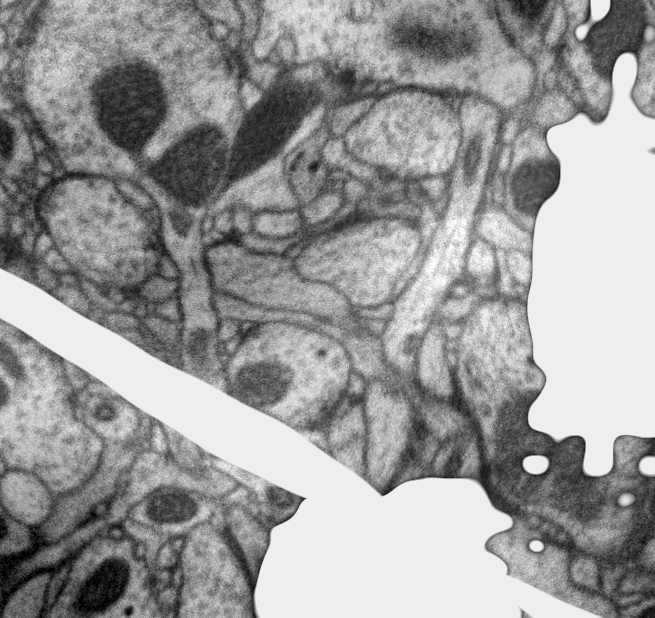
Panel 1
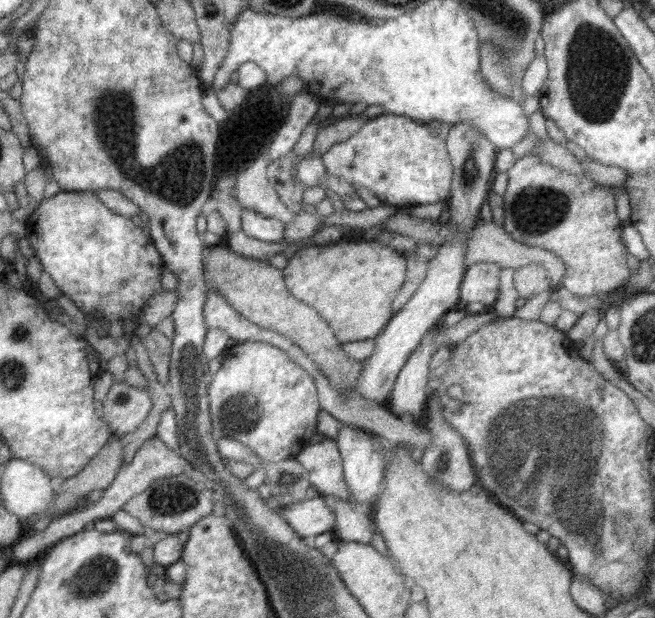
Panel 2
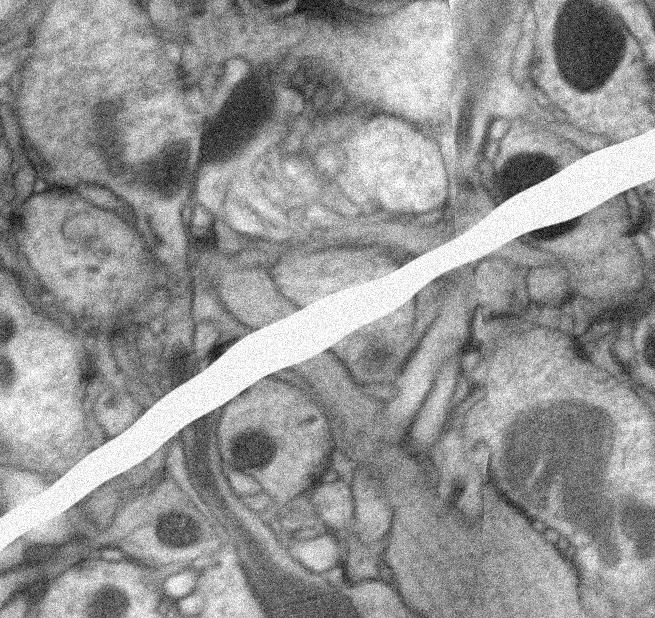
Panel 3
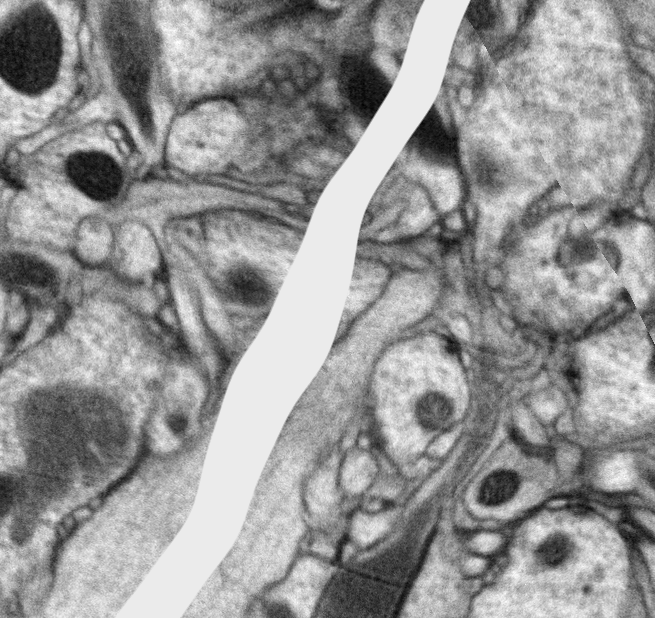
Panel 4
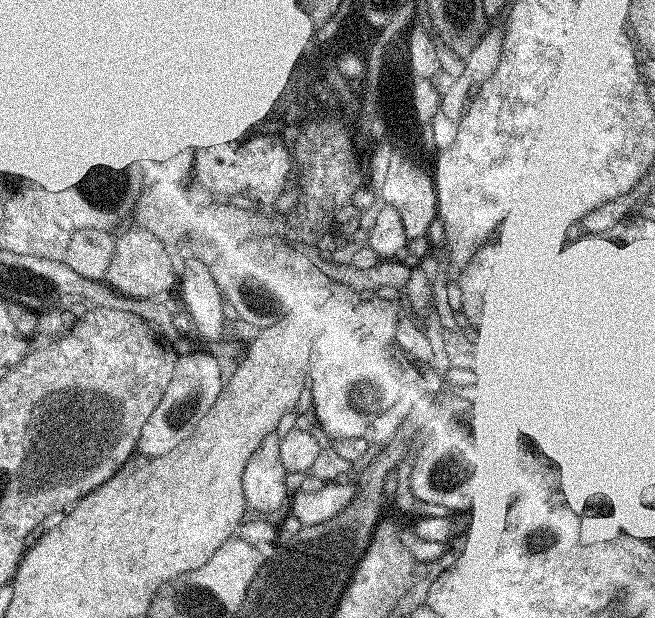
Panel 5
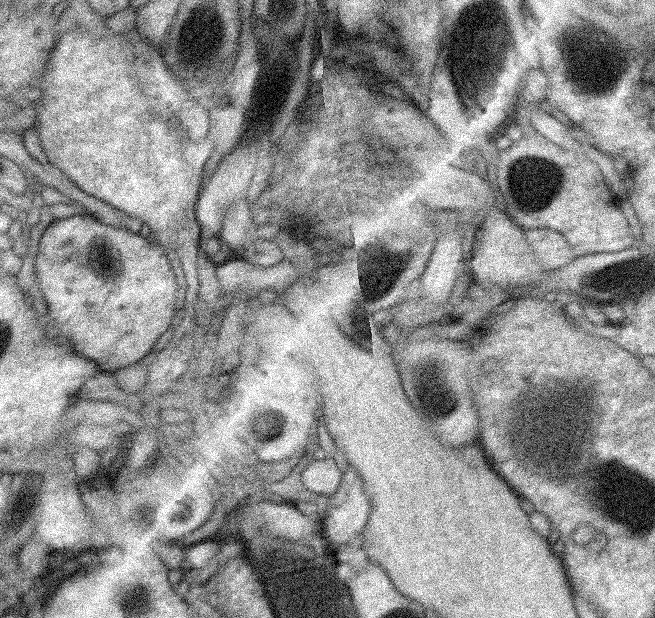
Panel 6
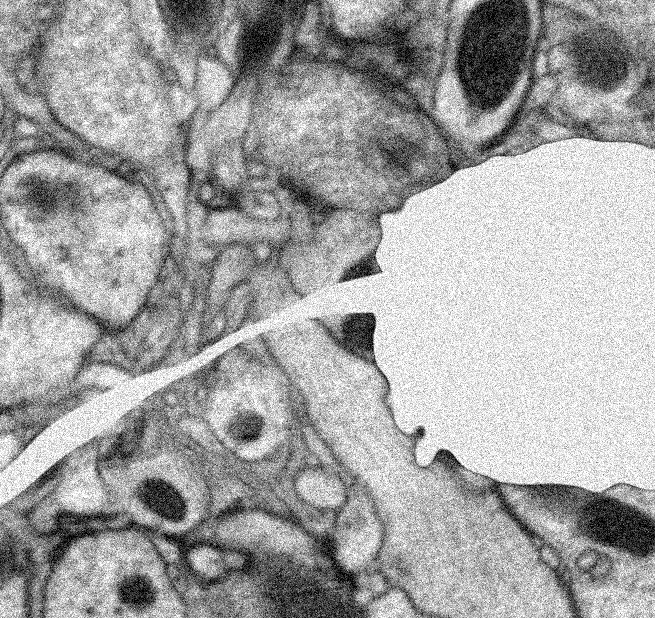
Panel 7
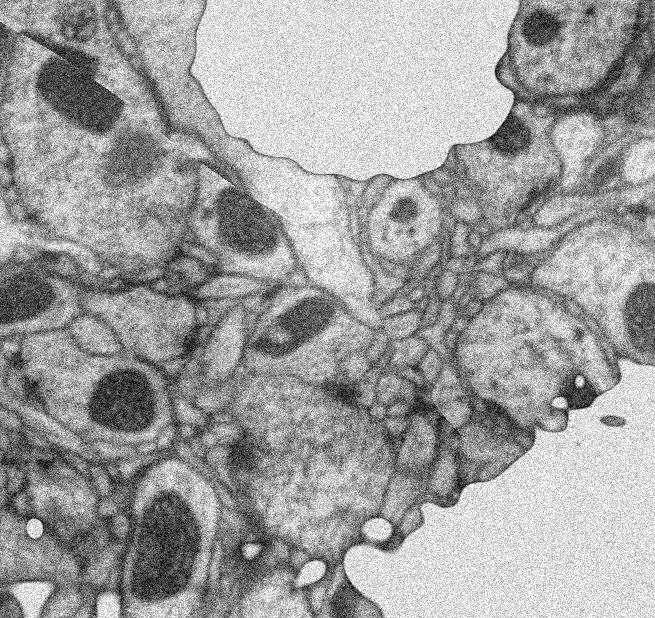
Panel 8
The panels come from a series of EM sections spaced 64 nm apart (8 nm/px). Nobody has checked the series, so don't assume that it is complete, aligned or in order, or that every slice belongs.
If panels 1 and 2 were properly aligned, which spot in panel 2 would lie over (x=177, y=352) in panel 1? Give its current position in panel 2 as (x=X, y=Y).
(x=168, y=374)

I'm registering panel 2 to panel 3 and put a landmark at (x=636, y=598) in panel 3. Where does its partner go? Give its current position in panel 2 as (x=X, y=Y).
(x=628, y=601)

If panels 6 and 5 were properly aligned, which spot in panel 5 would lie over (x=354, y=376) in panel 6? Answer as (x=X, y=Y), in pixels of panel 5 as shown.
(x=279, y=348)

